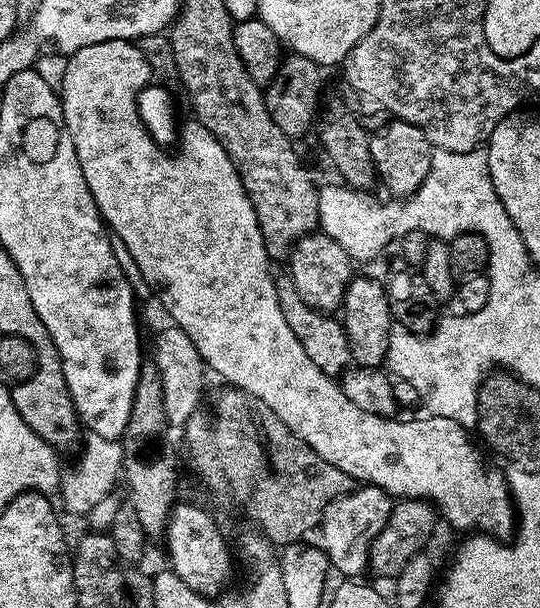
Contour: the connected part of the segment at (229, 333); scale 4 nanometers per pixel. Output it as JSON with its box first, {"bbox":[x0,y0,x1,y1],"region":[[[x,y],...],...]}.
{"bbox":[58,40,518,541],"region":[[[129,40],[102,41],[100,44],[80,48],[69,54],[67,58],[65,76],[62,79],[62,87],[58,91],[60,104],[64,110],[64,120],[68,126],[70,141],[74,141],[74,149],[78,153],[78,165],[82,165],[86,185],[94,197],[96,208],[100,210],[100,218],[110,228],[111,234],[117,235],[125,242],[126,249],[129,250],[130,257],[136,263],[141,277],[149,283],[158,299],[160,295],[161,305],[168,310],[168,315],[172,318],[169,320],[175,326],[181,327],[186,333],[186,337],[190,337],[190,341],[194,341],[198,353],[204,358],[205,368],[209,372],[217,371],[225,379],[225,384],[239,387],[240,390],[258,397],[270,409],[274,409],[276,416],[299,439],[306,441],[306,445],[310,445],[310,449],[314,449],[314,453],[318,453],[318,457],[322,457],[322,461],[330,461],[330,465],[338,465],[338,469],[342,469],[342,473],[346,473],[357,484],[377,487],[397,500],[422,499],[436,508],[439,518],[443,522],[445,519],[450,526],[457,527],[460,531],[468,531],[464,533],[483,533],[501,541],[507,540],[513,534],[518,523],[518,512],[514,506],[509,480],[502,472],[488,467],[487,461],[480,456],[479,449],[472,444],[472,439],[468,436],[471,435],[469,428],[458,425],[458,421],[450,421],[446,417],[438,417],[434,414],[429,414],[428,419],[404,419],[399,423],[399,418],[396,417],[366,413],[366,409],[358,409],[358,405],[354,405],[354,401],[350,401],[350,397],[346,397],[343,386],[333,376],[322,373],[322,369],[318,369],[318,365],[314,365],[314,361],[310,361],[310,357],[306,357],[306,349],[302,349],[298,337],[294,337],[294,329],[290,329],[290,325],[286,325],[286,317],[282,317],[282,309],[278,309],[276,279],[268,272],[270,260],[266,253],[266,245],[262,241],[258,217],[254,213],[254,205],[250,205],[250,197],[246,193],[240,175],[236,172],[235,165],[230,161],[226,149],[222,149],[222,145],[213,137],[210,129],[206,129],[201,123],[189,121],[185,127],[183,124],[179,128],[178,146],[175,148],[176,155],[167,155],[169,152],[157,144],[141,127],[140,119],[136,115],[138,90],[136,75],[147,76],[149,69],[137,44]]]}

